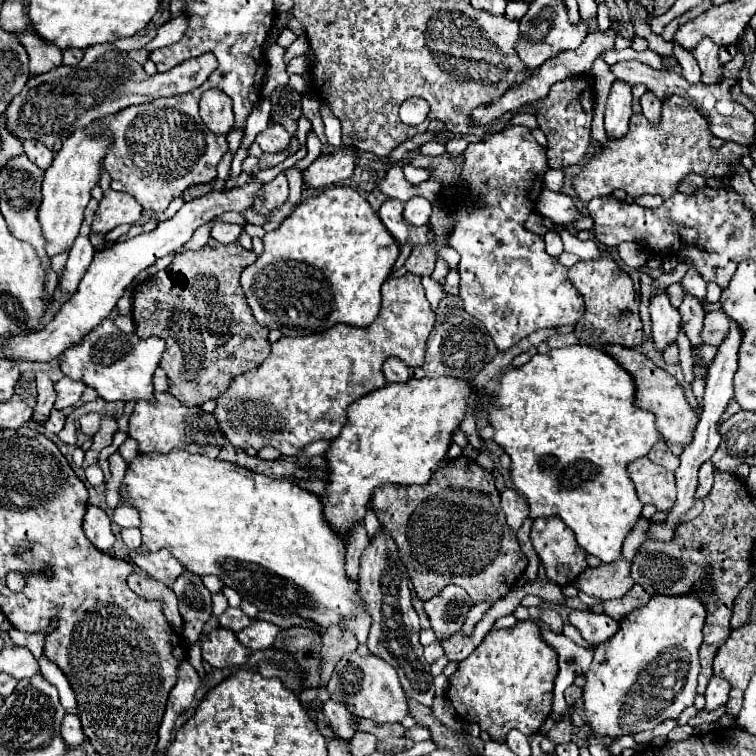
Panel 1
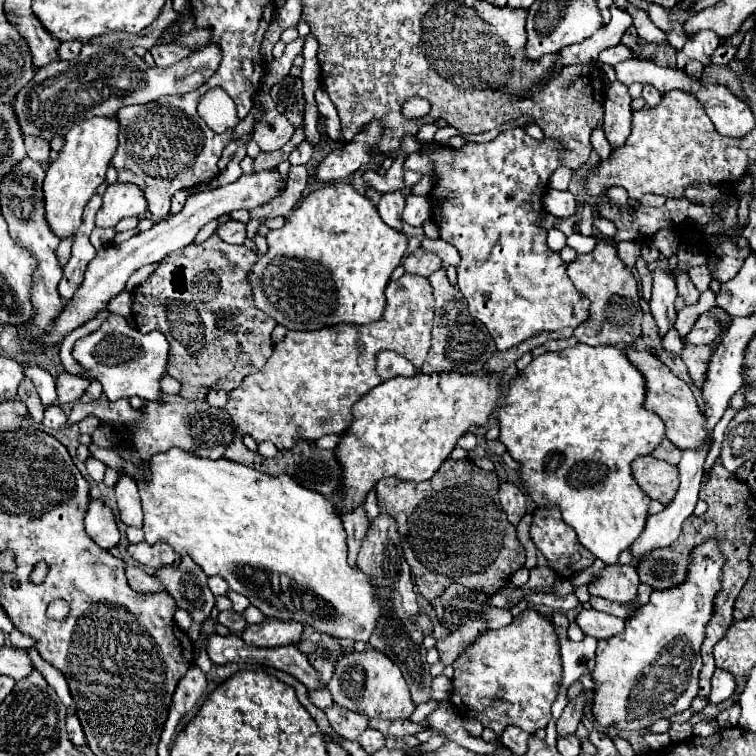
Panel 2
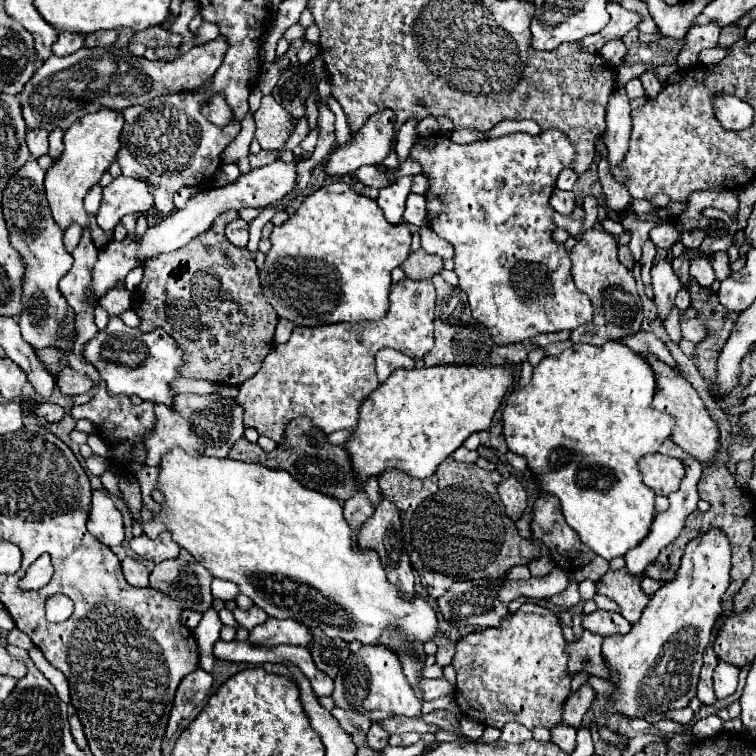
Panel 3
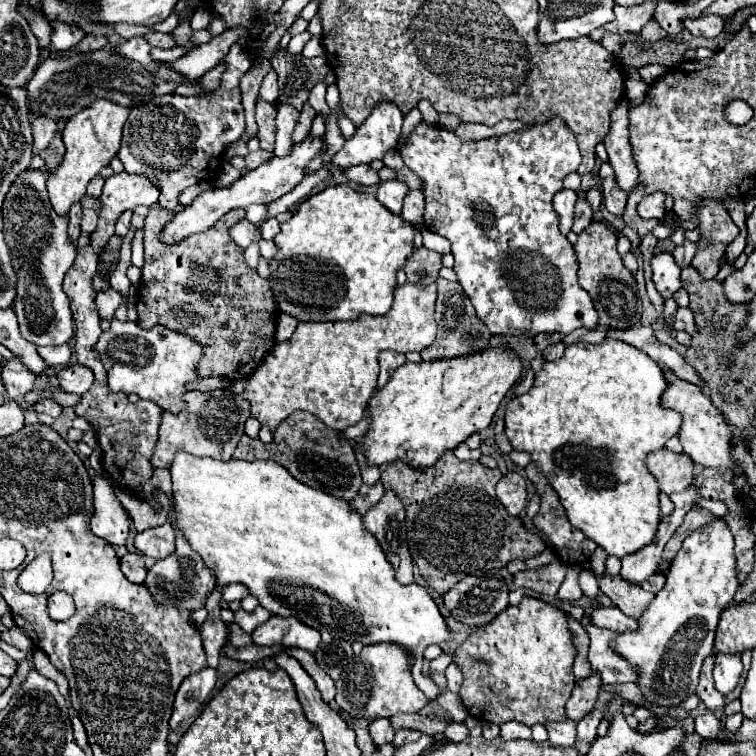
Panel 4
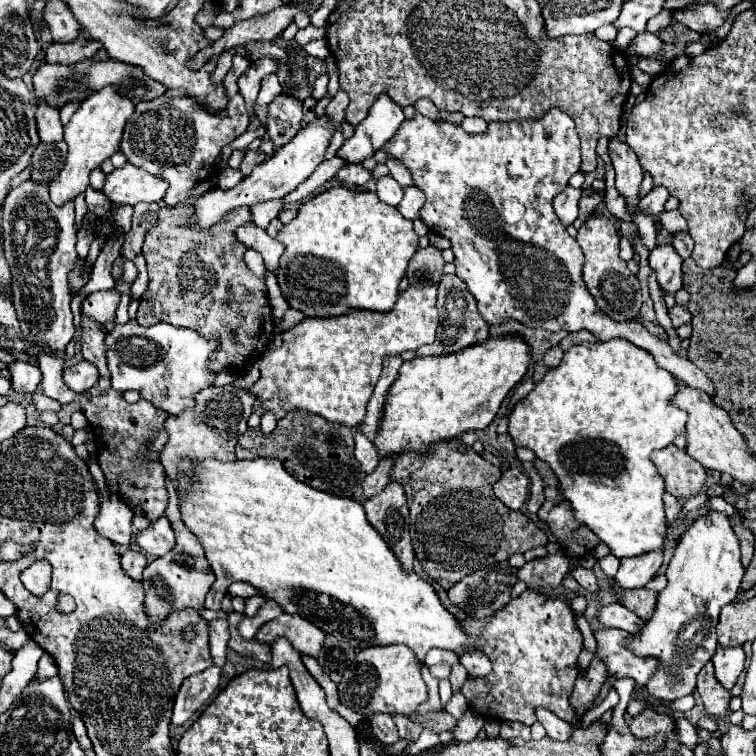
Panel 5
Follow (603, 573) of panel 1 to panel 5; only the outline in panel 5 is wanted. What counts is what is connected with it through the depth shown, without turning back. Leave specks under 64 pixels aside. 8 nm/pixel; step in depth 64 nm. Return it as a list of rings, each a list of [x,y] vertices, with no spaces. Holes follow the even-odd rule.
[[[612,584],[612,592],[622,600],[622,604],[624,604],[626,608],[630,608],[632,612],[636,612],[642,620],[652,618],[654,608],[656,608],[658,592],[648,590],[648,588],[638,588],[638,590],[626,590],[626,592],[620,592],[620,590],[616,590],[614,584]]]

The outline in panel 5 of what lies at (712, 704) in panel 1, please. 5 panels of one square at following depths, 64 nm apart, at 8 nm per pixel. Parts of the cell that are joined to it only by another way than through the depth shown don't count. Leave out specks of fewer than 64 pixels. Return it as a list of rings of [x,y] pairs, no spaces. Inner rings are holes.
[[[718,646],[712,662],[718,682],[730,690],[736,684],[740,672],[744,670],[744,650],[742,646]]]

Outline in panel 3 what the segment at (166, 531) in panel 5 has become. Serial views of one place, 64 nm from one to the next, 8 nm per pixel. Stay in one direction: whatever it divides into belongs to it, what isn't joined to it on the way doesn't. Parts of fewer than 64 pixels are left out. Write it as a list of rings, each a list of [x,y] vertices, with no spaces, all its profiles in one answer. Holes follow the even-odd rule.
[[[164,532],[158,538],[148,538],[146,534],[136,536],[130,540],[130,548],[144,560],[152,560],[152,562],[162,562],[168,558],[176,558],[180,548],[176,546],[176,542],[172,542],[172,534]]]

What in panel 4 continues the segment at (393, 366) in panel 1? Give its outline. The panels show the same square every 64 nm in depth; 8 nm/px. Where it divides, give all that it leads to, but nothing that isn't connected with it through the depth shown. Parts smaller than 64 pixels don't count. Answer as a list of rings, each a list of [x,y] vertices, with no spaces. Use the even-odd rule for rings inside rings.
[[[384,350],[384,352],[378,356],[378,362],[380,362],[378,390],[380,390],[382,386],[386,386],[388,378],[392,378],[394,370],[406,362],[406,358],[404,358],[404,354],[398,354],[398,352],[392,352],[392,350]]]

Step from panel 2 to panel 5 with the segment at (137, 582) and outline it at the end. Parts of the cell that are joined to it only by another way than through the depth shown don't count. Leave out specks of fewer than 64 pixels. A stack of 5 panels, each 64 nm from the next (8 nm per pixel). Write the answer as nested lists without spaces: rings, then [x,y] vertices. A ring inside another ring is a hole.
[[[128,550],[128,552],[122,554],[122,568],[124,568],[124,572],[126,572],[130,578],[140,580],[144,566],[146,566],[146,556],[144,556],[142,552]]]

